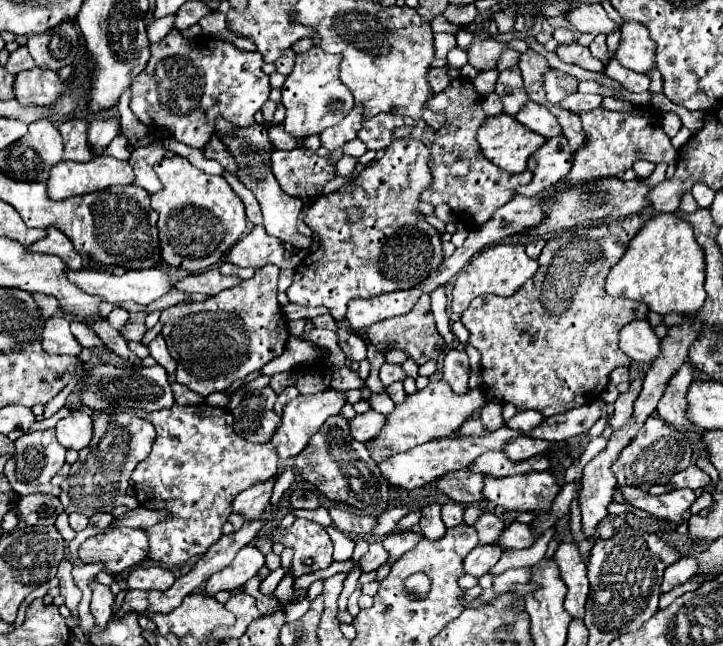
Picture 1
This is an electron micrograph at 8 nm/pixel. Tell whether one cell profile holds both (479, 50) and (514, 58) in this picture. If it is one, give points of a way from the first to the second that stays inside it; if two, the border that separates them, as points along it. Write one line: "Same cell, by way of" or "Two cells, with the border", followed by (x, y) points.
Two cells, with the border (497, 69), (498, 61), (500, 60), (501, 54), (504, 53), (504, 51), (508, 51), (509, 48)

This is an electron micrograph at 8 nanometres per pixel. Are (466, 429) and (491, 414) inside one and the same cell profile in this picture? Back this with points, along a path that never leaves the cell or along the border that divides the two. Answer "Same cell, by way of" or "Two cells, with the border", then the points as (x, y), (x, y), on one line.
Two cells, with the border (480, 419), (484, 427), (491, 432)

